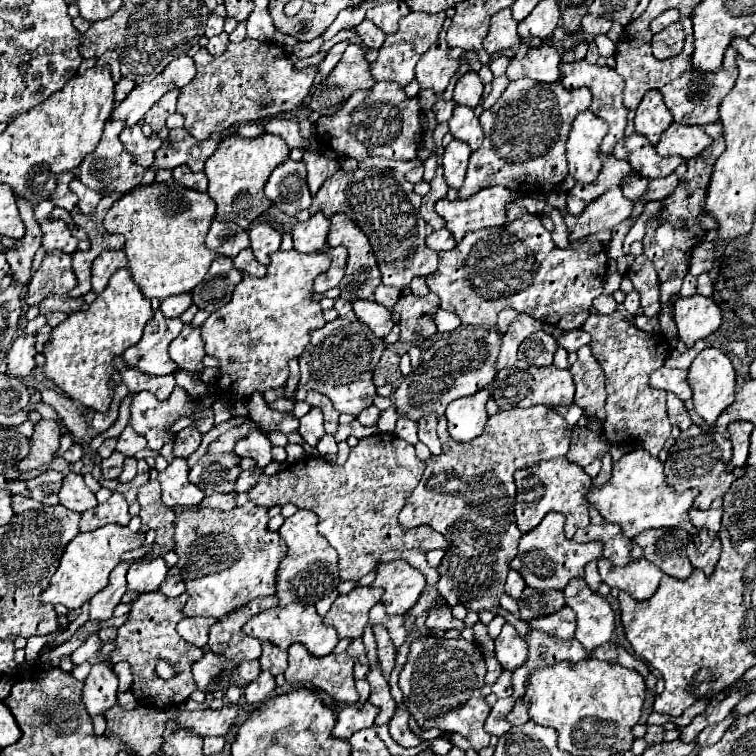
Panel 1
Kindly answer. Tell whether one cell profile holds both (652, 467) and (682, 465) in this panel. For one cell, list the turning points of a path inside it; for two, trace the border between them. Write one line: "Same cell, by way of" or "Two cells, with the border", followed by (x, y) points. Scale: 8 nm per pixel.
Two cells, with the border (664, 463), (665, 481), (670, 488), (673, 488), (676, 492), (693, 489), (699, 490), (699, 494), (694, 500), (694, 506)

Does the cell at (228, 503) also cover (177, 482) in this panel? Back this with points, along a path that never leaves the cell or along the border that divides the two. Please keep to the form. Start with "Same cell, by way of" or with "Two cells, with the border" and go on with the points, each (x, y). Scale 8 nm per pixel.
Two cells, with the border (189, 507), (197, 506), (206, 496)

